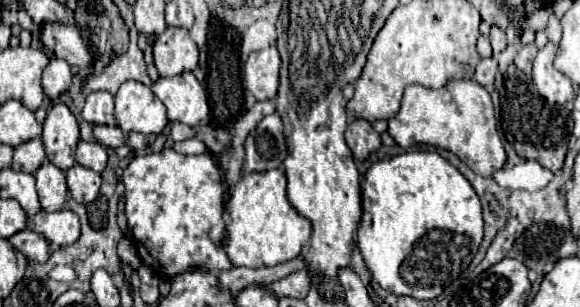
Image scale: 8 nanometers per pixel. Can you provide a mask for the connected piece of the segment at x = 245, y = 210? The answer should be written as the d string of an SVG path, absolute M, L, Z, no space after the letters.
M279 168L243 174L243 178L231 190L231 200L227 204L229 222L225 226L223 250L233 266L277 266L297 258L309 244L311 224L289 204L285 192L287 178Z

